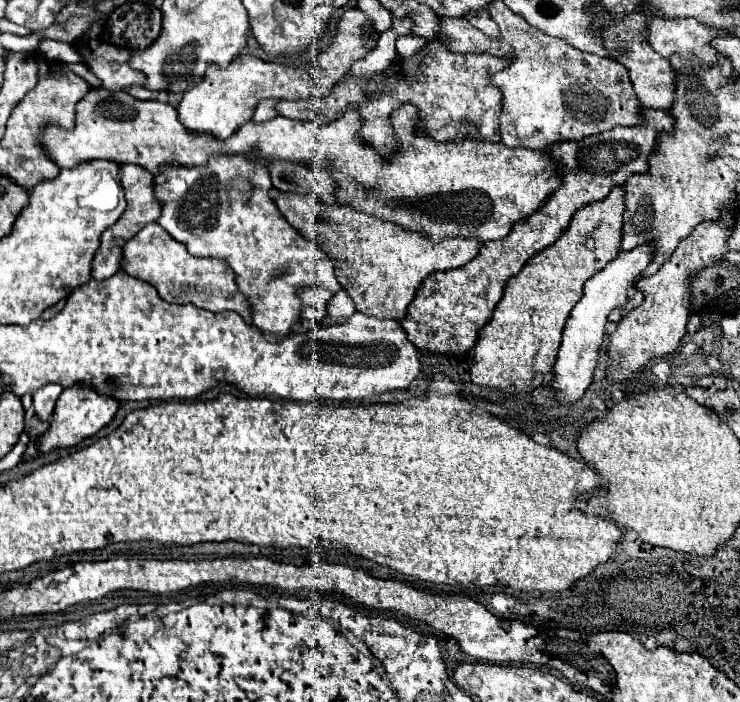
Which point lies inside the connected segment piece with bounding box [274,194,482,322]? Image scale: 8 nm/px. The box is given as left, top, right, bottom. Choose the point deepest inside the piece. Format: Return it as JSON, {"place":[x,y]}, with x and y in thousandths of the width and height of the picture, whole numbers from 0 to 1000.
{"place":[515,377]}

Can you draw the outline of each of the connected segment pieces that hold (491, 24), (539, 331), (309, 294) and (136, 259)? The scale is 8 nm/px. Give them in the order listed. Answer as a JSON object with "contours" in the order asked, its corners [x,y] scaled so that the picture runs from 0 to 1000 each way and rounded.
{"contours":[[[[649,11],[649,14],[638,14],[638,17],[630,17],[624,26],[630,26],[643,43],[659,48],[659,54],[676,54],[676,43],[670,37],[670,31],[665,28],[659,11]]],[[[832,265],[822,282],[795,291],[792,296],[781,299],[768,322],[768,328],[730,362],[719,365],[703,390],[686,399],[681,410],[678,427],[670,433],[665,456],[649,470],[649,481],[641,493],[641,516],[635,521],[635,538],[646,550],[670,553],[678,558],[681,567],[697,567],[711,561],[727,550],[732,550],[735,536],[746,527],[762,462],[770,450],[770,442],[786,425],[786,410],[795,396],[811,387],[824,370],[832,368],[841,342],[841,305],[843,305],[843,268]]],[[[416,407],[416,410],[403,410],[403,425],[408,427],[408,447],[405,453],[419,456],[419,459],[432,459],[441,450],[441,439],[446,425],[451,422],[449,416],[441,416],[438,410]]],[[[211,316],[197,319],[178,342],[168,348],[168,365],[162,370],[162,382],[192,402],[200,402],[211,410],[219,427],[232,433],[262,433],[286,444],[322,444],[332,462],[341,462],[341,439],[330,419],[322,416],[319,390],[292,368],[265,368],[257,365],[251,350],[238,345],[224,328],[219,328]]]]}

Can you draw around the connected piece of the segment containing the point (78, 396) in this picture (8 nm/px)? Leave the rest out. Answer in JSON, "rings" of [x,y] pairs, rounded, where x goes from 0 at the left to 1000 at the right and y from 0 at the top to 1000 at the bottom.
{"rings":[[[111,550],[89,553],[76,573],[68,610],[57,621],[51,621],[51,630],[49,627],[38,630],[38,635],[32,641],[32,655],[43,655],[51,647],[65,647],[76,638],[105,635],[111,627],[127,621],[135,610],[141,610],[154,595],[159,575],[162,575],[159,570],[151,570],[149,564],[138,564],[138,561],[127,558],[124,553],[111,553]]]}

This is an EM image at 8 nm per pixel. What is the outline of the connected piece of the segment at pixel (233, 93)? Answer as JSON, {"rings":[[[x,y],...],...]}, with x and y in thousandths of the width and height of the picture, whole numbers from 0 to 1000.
{"rings":[[[468,14],[457,31],[451,60],[430,80],[422,97],[395,97],[386,91],[354,88],[346,80],[322,80],[305,100],[284,91],[273,117],[257,125],[243,151],[243,174],[262,191],[284,191],[295,199],[311,197],[330,174],[341,171],[343,151],[357,140],[403,142],[403,140],[435,140],[449,131],[449,123],[473,103],[481,85],[489,85],[508,66],[505,31],[486,14]]]}

